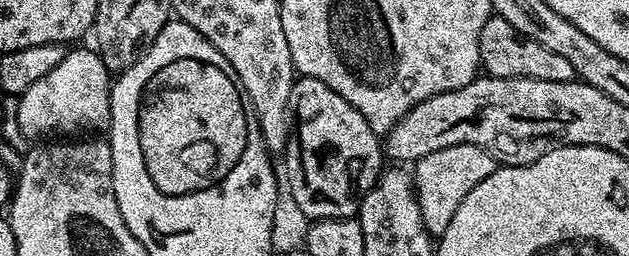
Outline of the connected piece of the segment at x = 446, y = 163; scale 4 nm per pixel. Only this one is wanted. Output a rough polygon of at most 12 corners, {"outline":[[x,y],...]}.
{"outline":[[444,146],[413,161],[431,237],[496,161],[480,146]]}

